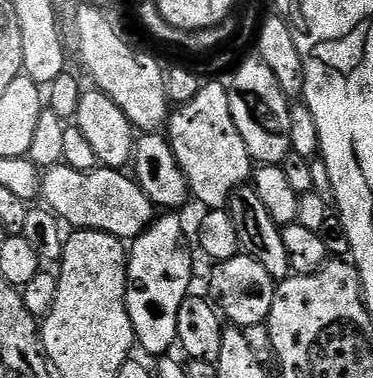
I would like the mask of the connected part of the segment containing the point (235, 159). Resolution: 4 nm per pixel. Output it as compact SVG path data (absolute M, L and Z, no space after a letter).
M202 83L191 102L172 109L168 128L169 145L187 178L192 199L197 199L205 210L224 209L229 195L250 179L255 167L247 146L243 146L243 138L239 138L239 130L235 130L224 83Z

